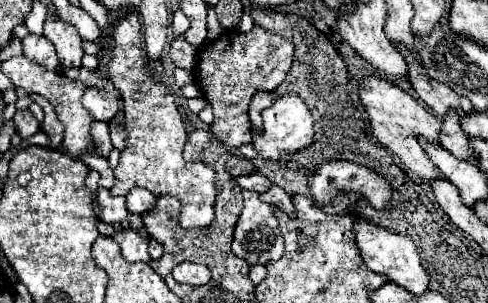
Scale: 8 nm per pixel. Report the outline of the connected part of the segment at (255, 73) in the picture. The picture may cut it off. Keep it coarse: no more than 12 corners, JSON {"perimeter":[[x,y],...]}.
{"perimeter":[[262,27],[200,47],[194,77],[210,131],[252,141],[248,103],[274,91],[294,45]]}

